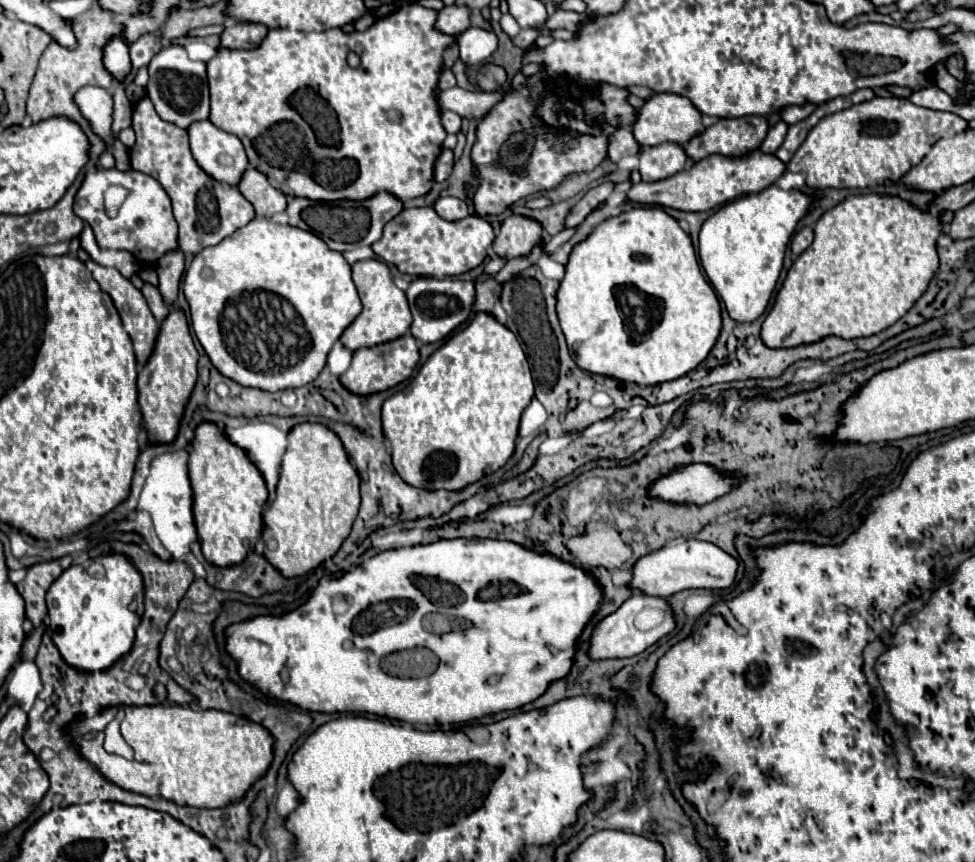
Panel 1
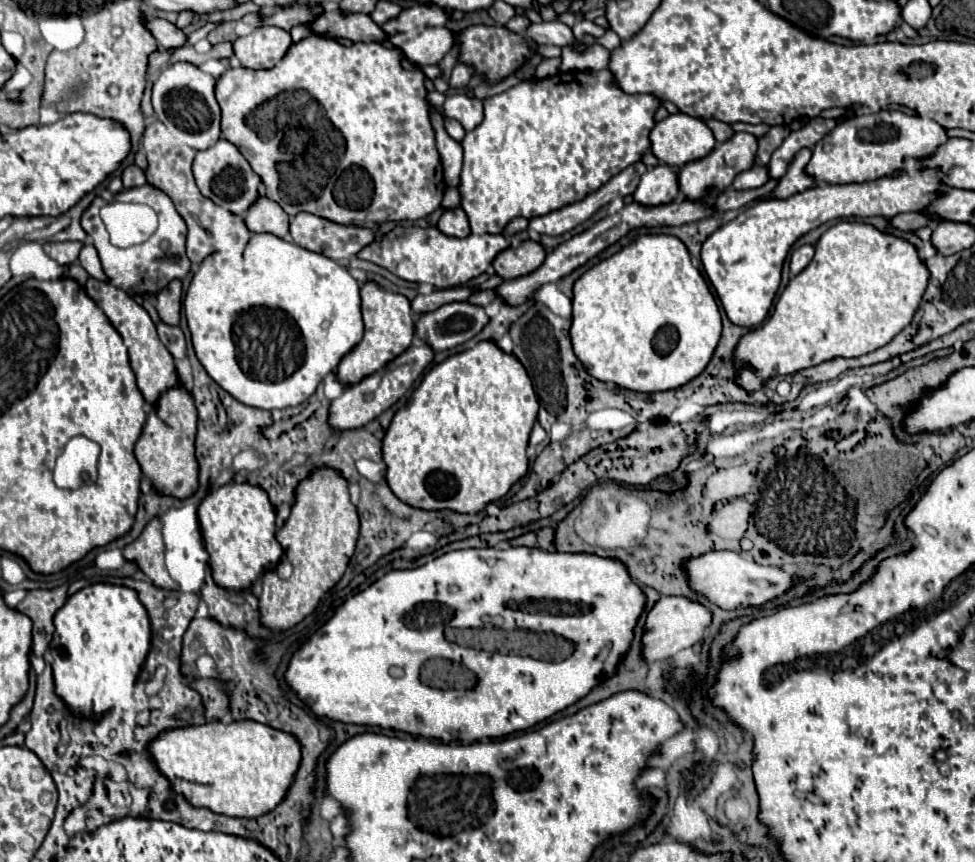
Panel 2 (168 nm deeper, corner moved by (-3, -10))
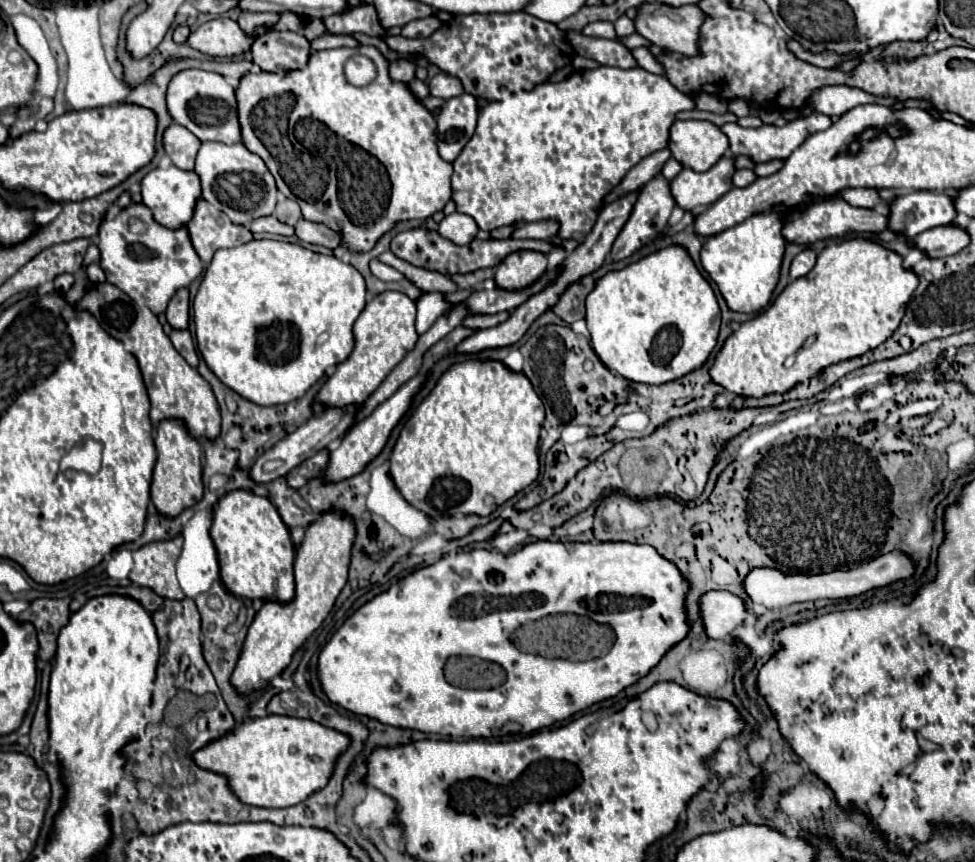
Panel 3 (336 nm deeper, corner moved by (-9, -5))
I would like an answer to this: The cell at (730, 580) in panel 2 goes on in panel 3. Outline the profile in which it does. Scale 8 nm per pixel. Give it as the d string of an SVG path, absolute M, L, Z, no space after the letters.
M887 553L879 555L869 563L861 563L853 569L835 569L829 573L783 573L777 567L753 567L747 577L743 579L743 589L749 595L749 599L757 605L763 605L767 609L781 609L791 603L799 601L813 601L813 599L847 599L853 595L861 595L873 587L883 587L887 583L893 583L897 579L907 579L913 575L913 561L899 553Z

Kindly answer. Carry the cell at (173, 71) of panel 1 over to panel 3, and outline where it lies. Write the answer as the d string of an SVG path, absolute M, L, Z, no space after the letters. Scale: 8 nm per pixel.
M185 69L173 75L167 89L167 109L173 121L187 127L199 141L219 141L227 145L241 141L235 89L219 73L203 69Z

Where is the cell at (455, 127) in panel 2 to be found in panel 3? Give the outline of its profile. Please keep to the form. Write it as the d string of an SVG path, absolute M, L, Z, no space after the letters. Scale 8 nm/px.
M471 93L449 99L437 115L439 155L453 163L465 143L471 139L477 123L477 99Z

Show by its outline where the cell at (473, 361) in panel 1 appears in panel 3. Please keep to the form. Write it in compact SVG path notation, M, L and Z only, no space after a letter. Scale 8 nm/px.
M467 359L453 363L433 391L413 409L391 451L391 477L399 493L429 517L441 515L489 515L539 475L537 441L545 409L531 381L511 371L501 361Z

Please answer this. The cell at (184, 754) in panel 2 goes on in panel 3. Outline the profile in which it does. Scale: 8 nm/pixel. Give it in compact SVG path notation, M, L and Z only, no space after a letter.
M267 715L247 719L223 737L209 741L193 753L197 767L227 777L233 795L253 807L283 809L301 803L313 791L325 787L333 763L349 739L333 729L327 729L311 719L297 719L287 715Z

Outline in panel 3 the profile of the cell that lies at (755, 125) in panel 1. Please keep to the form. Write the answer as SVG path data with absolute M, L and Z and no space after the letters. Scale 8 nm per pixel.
M733 155L721 157L705 173L697 173L697 171L685 167L671 181L673 199L685 211L705 209L705 207L713 205L717 199L721 199L727 191L733 189L733 173L735 171L737 171L737 167L735 167Z

